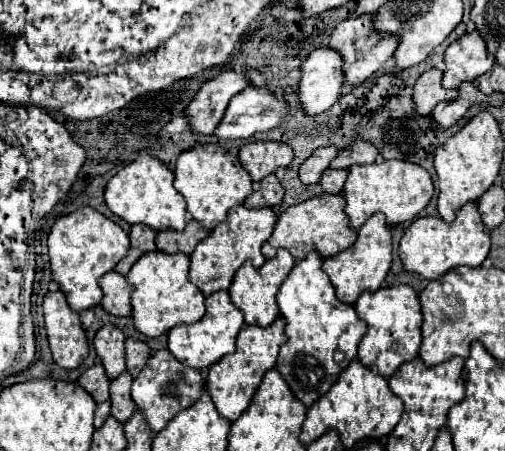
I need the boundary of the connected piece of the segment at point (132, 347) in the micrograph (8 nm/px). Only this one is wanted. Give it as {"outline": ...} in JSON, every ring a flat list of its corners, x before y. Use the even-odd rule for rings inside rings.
{"outline":[[129,338,129,340,125,340,125,358,127,358,125,360,127,370,131,372,133,378,137,378,149,360,149,346,145,342]]}

